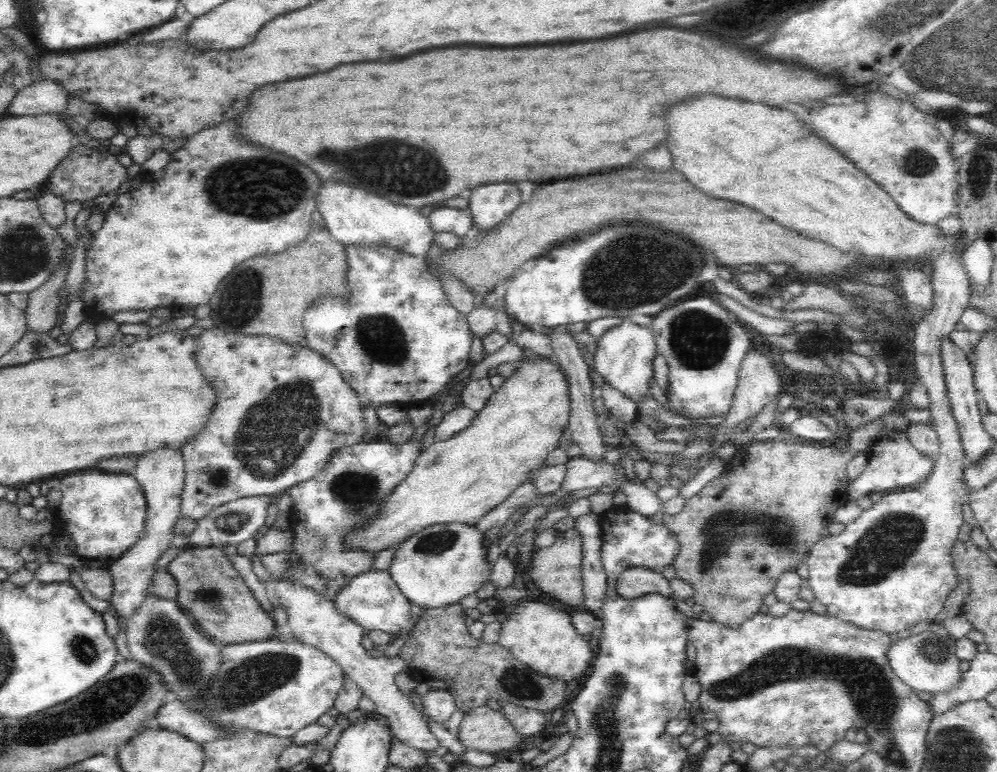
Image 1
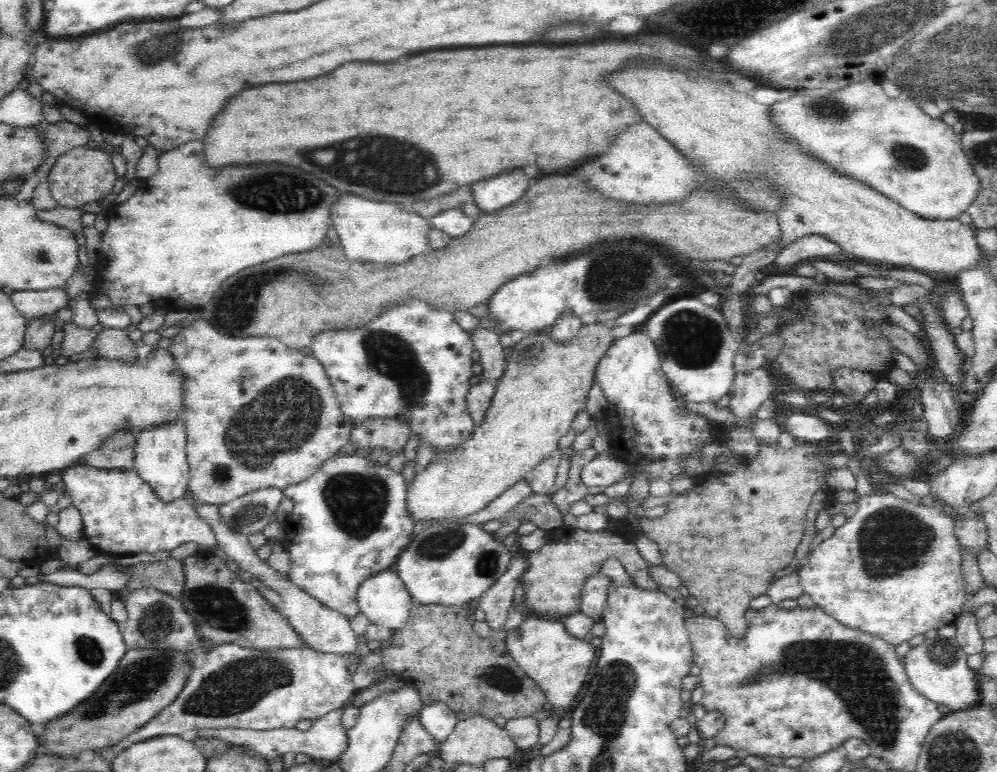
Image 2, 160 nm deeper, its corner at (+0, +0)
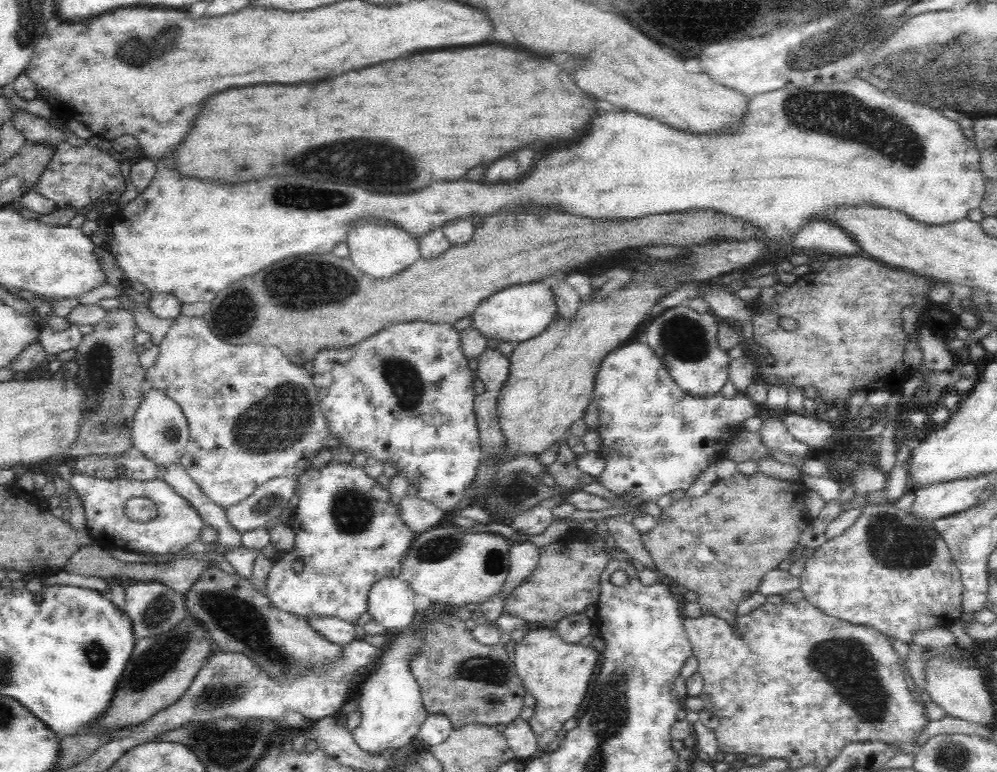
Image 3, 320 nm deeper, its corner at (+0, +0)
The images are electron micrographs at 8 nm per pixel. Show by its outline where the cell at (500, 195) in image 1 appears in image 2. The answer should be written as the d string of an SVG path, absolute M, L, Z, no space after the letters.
M522 168L512 172L502 172L496 178L478 180L472 186L473 199L483 213L494 212L518 200L528 188L528 176Z

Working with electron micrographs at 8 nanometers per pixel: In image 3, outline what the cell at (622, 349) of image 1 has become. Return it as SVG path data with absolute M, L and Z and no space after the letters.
M643 339L628 343L618 347L615 351L610 352L602 361L599 371L596 375L595 392L593 400L596 400L598 410L598 425L595 428L600 434L600 445L598 454L604 459L604 470L600 472L600 476L595 480L602 484L604 488L608 488L615 496L622 496L622 498L629 498L629 501L639 502L656 502L662 496L668 496L676 490L688 490L698 476L704 472L709 466L713 465L718 459L725 457L728 450L730 440L737 435L743 426L743 422L749 418L756 416L758 408L756 403L751 402L744 394L738 393L732 398L724 397L720 392L715 396L695 398L683 395L679 387L670 376L667 368L664 368L662 358L656 356L656 353L648 347Z

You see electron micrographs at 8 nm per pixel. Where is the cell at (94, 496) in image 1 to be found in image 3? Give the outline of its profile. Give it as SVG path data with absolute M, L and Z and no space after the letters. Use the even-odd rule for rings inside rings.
M80 473L72 474L68 481L72 497L82 500L86 512L86 529L95 543L109 550L112 547L124 548L138 553L150 552L169 554L186 548L198 540L204 521L200 513L170 485L161 478L149 481L128 479L99 479ZM129 498L150 498L158 510L157 516L147 523L131 521L124 514L124 505Z

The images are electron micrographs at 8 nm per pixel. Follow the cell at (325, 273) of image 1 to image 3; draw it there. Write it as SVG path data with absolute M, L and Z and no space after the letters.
M522 209L517 213L500 211L484 219L483 225L475 230L472 242L464 246L451 246L444 256L434 260L419 259L406 270L387 279L365 275L349 258L340 259L332 253L324 256L292 256L292 260L280 260L278 264L264 268L264 272L243 278L219 292L202 317L211 331L226 344L242 346L252 343L276 347L296 366L304 367L306 362L313 362L320 350L357 345L392 325L414 321L452 325L462 318L470 317L480 303L505 288L540 281L552 276L552 272L566 274L609 252L654 244L702 244L716 236L740 240L748 236L763 238L760 229L712 210L687 210L638 220L592 220L550 209Z

